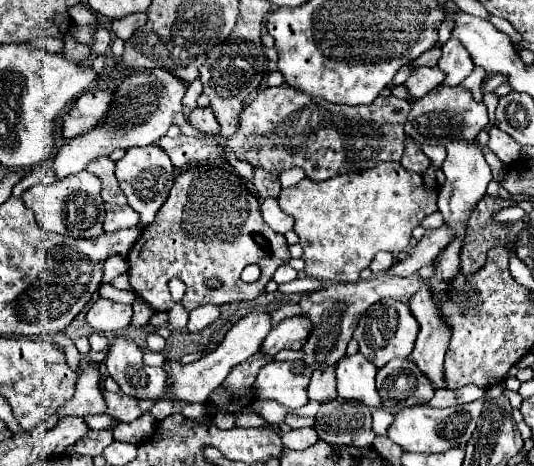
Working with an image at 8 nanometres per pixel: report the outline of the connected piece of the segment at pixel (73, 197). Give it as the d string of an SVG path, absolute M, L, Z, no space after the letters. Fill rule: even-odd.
M81 171L77 175L69 175L61 181L55 181L51 185L33 185L23 193L23 203L35 213L39 225L47 229L49 233L59 233L59 235L69 235L69 237L97 237L103 235L103 219L105 219L105 209L103 209L103 199L101 199L101 181L89 171Z

